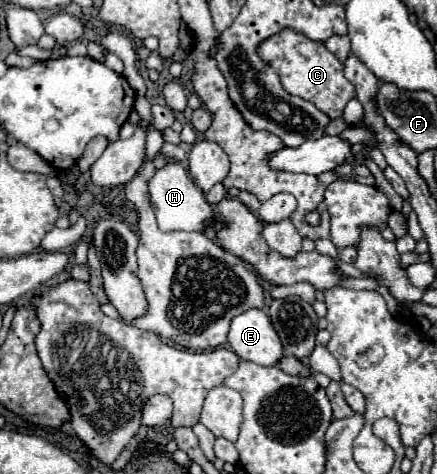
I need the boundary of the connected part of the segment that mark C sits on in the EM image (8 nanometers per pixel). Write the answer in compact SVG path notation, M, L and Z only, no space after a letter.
M280 30L260 44L258 54L278 72L286 92L316 104L316 108L328 114L328 118L340 118L346 102L356 96L356 90L344 76L342 62L328 52L322 42L312 42L294 30Z

